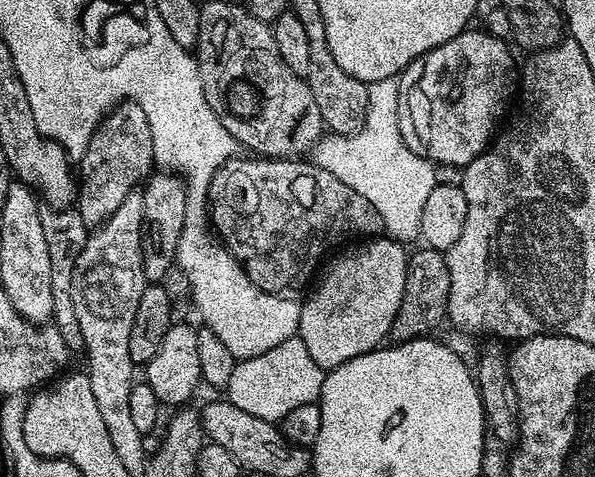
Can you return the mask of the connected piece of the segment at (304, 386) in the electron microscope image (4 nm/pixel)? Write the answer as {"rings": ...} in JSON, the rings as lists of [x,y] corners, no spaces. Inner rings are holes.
{"rings":[[[295,336],[284,340],[284,344],[276,344],[276,348],[268,348],[268,352],[260,356],[241,359],[226,381],[224,393],[228,401],[236,404],[236,408],[252,416],[260,416],[260,420],[278,424],[284,416],[288,416],[288,412],[292,412],[292,408],[318,402],[325,379],[320,364],[316,364],[308,348],[304,348],[304,340]]]}

